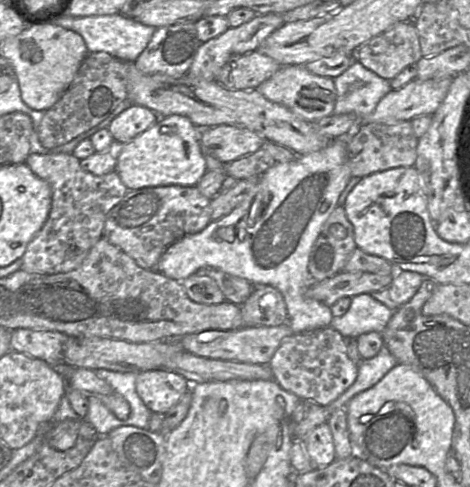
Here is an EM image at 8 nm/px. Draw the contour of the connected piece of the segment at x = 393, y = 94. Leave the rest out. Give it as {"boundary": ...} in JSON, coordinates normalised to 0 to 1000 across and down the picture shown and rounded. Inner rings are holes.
{"boundary":[[[964,158],[904,166],[883,160],[847,185],[832,185],[760,261],[774,253],[843,253],[896,236],[919,238],[949,199]]]}

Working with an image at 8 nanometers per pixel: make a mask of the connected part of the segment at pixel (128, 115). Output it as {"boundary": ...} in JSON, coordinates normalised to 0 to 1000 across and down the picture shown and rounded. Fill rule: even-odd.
{"boundary":[[[277,216],[234,253],[230,267],[243,296],[262,298],[309,271],[336,246],[338,240],[319,224]]]}

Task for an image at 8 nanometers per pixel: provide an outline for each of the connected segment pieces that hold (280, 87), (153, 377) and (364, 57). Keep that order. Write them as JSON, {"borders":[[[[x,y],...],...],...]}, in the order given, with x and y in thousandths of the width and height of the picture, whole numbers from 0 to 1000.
{"borders":[[[[600,136],[545,185],[570,205],[606,218],[657,251],[674,251],[706,236],[715,214],[711,162],[664,152],[649,136]]],[[[355,758],[289,766],[289,803],[328,850],[353,850],[404,795],[396,776]]],[[[870,43],[845,47],[789,78],[757,109],[762,127],[823,164],[898,117],[887,60]]]]}

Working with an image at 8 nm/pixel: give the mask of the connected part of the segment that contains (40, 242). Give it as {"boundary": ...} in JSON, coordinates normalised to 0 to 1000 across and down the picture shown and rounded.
{"boundary":[[[64,314],[53,335],[81,366],[104,378],[111,417],[96,460],[53,513],[45,554],[89,565],[149,559],[172,544],[191,511],[219,487],[230,437],[272,388],[247,349],[200,359],[177,349],[170,329],[153,314]]]}

